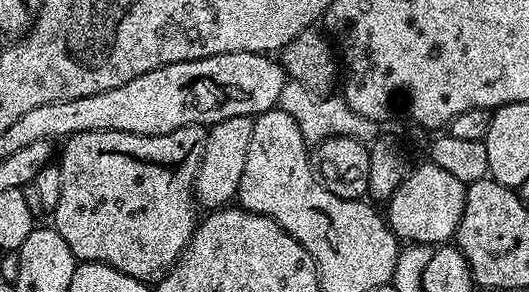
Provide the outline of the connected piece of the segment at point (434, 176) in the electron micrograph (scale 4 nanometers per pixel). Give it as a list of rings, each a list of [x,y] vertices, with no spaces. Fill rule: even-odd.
[[[423,164],[413,168],[386,201],[386,220],[401,242],[435,247],[455,238],[466,203],[466,187],[454,175],[442,171],[442,167]]]

